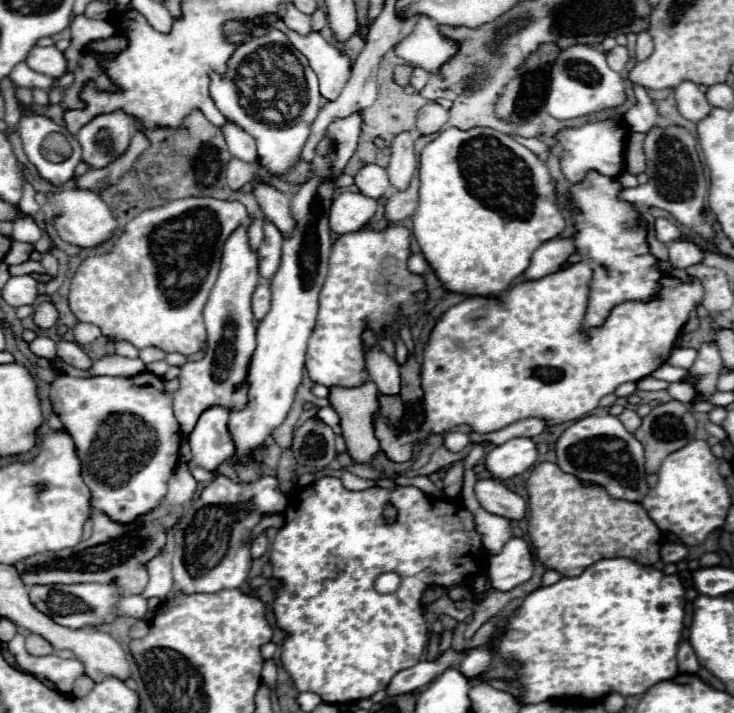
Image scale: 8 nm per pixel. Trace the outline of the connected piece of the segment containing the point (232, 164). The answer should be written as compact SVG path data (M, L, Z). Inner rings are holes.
M232 158L226 166L226 180L232 190L240 190L244 184L254 180L256 166L250 166L248 162L242 162L238 158Z

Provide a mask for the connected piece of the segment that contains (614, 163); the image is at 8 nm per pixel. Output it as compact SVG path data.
M604 120L590 122L580 128L566 128L558 134L558 144L562 146L562 172L566 180L578 182L578 178L586 176L586 170L602 170L602 174L618 176L624 170L624 142L626 128L622 120Z

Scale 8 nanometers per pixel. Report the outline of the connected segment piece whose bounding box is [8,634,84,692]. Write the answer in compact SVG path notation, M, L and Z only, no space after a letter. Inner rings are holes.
M16 634L8 642L8 650L16 658L16 664L18 664L20 670L24 670L24 672L28 672L36 678L54 682L60 692L72 692L74 680L84 674L82 662L78 662L76 658L74 660L64 660L56 654L50 654L50 656L28 654L26 648L24 648L24 636L22 634Z

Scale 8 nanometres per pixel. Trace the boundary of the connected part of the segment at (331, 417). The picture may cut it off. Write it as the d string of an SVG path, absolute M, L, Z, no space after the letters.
M326 406L326 407L322 407L320 408L320 410L318 410L318 414L316 414L316 416L318 416L318 418L320 418L320 420L322 420L322 422L326 422L326 424L328 424L328 426L330 426L330 428L334 428L334 433L336 435L340 435L341 434L341 428L340 428L340 419L337 415L337 413L335 412L335 410L331 407L331 406Z

